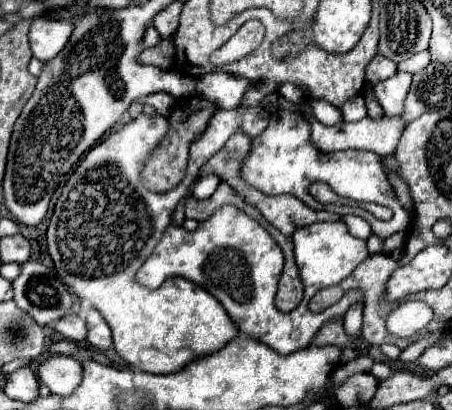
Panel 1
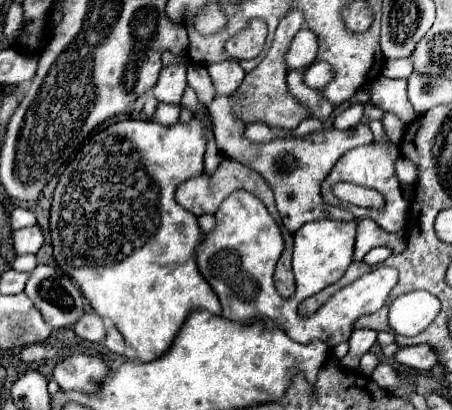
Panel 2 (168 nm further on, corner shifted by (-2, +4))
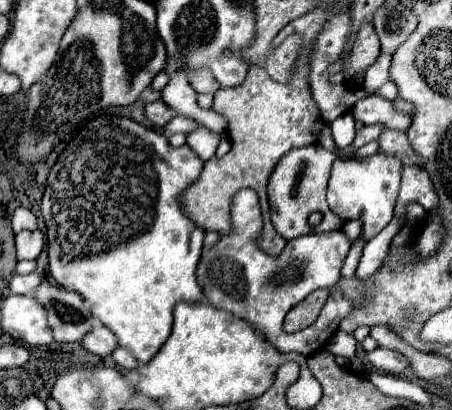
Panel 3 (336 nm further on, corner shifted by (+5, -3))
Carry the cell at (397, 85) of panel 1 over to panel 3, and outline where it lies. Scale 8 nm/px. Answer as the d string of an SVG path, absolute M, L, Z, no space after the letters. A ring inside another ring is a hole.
M371 93L363 99L359 99L353 105L353 117L361 121L363 125L375 125L381 123L385 127L393 127L397 131L407 131L411 125L411 117L403 115L395 109L395 103L381 97L379 93Z

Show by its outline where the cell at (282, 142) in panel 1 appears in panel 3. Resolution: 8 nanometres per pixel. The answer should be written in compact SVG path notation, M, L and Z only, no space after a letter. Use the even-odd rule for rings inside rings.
M375 153L371 157L351 157L351 159L337 159L335 167L331 169L331 179L327 187L327 203L329 209L339 215L343 221L359 219L363 223L363 237L369 241L373 239L391 219L393 209L397 203L399 191L399 173L401 173L401 159L389 153Z

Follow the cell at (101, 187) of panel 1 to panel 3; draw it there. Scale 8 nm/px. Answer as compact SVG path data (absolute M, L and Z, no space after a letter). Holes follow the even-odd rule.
M99 115L67 145L47 179L41 213L47 225L51 275L61 287L81 293L91 303L91 313L115 333L119 345L129 349L139 363L149 363L171 335L173 307L181 301L195 303L195 297L203 297L195 279L203 229L195 227L177 203L177 195L199 177L201 169L203 161L187 145L173 147L163 133L131 119ZM93 249L109 251L101 259L73 259L73 255L93 255Z

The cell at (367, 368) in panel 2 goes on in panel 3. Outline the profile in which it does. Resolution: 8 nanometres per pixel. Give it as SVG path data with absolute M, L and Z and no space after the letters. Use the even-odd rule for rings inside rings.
M337 331L337 333L333 335L333 339L329 341L327 349L329 349L333 355L347 357L353 371L357 371L357 373L363 373L363 371L365 371L363 363L357 359L357 341L355 341L353 335L343 333L343 331Z

